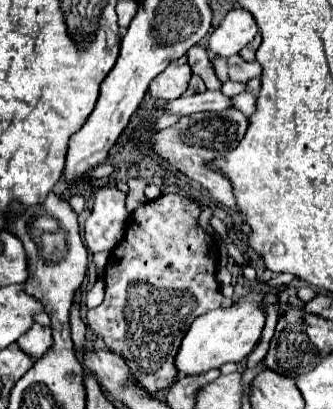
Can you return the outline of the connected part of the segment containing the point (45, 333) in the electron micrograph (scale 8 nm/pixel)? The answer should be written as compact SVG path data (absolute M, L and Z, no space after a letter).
M33 323L31 329L27 333L23 333L23 337L19 337L17 341L21 345L21 349L31 355L33 359L43 357L43 353L51 347L51 329Z

